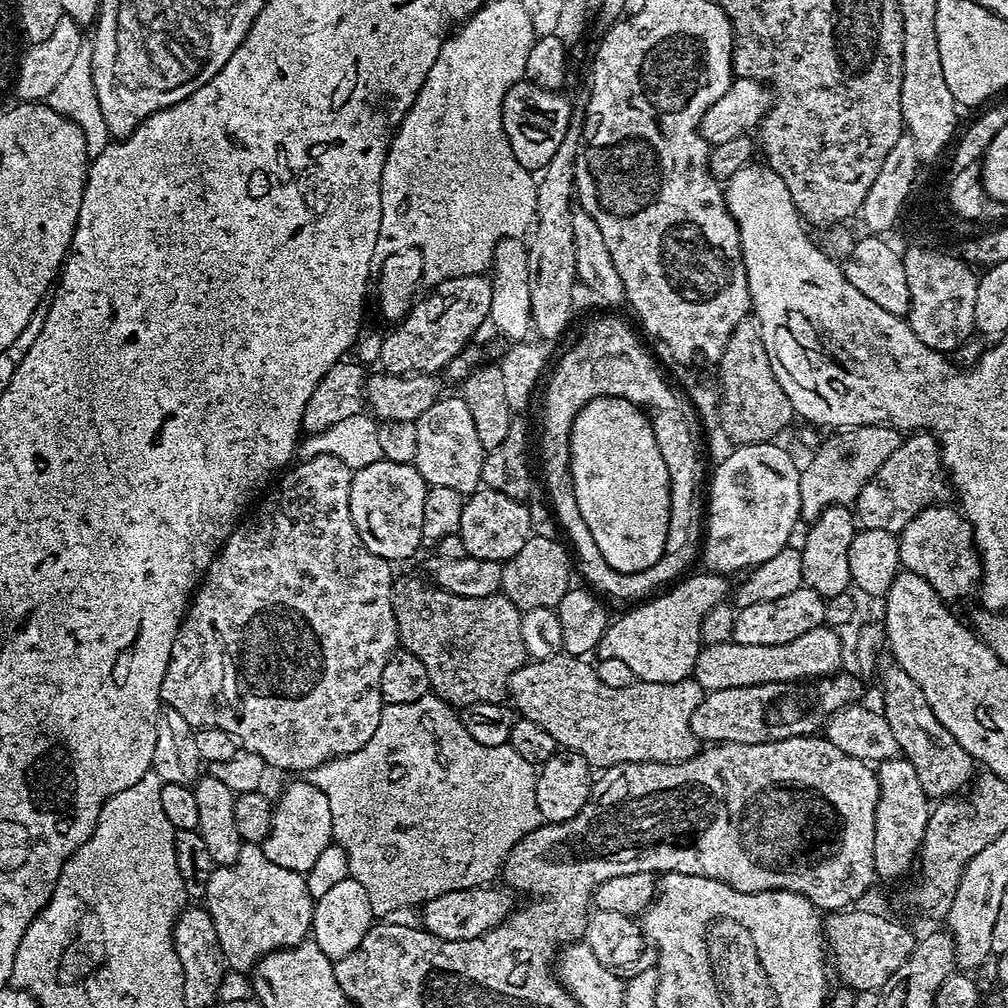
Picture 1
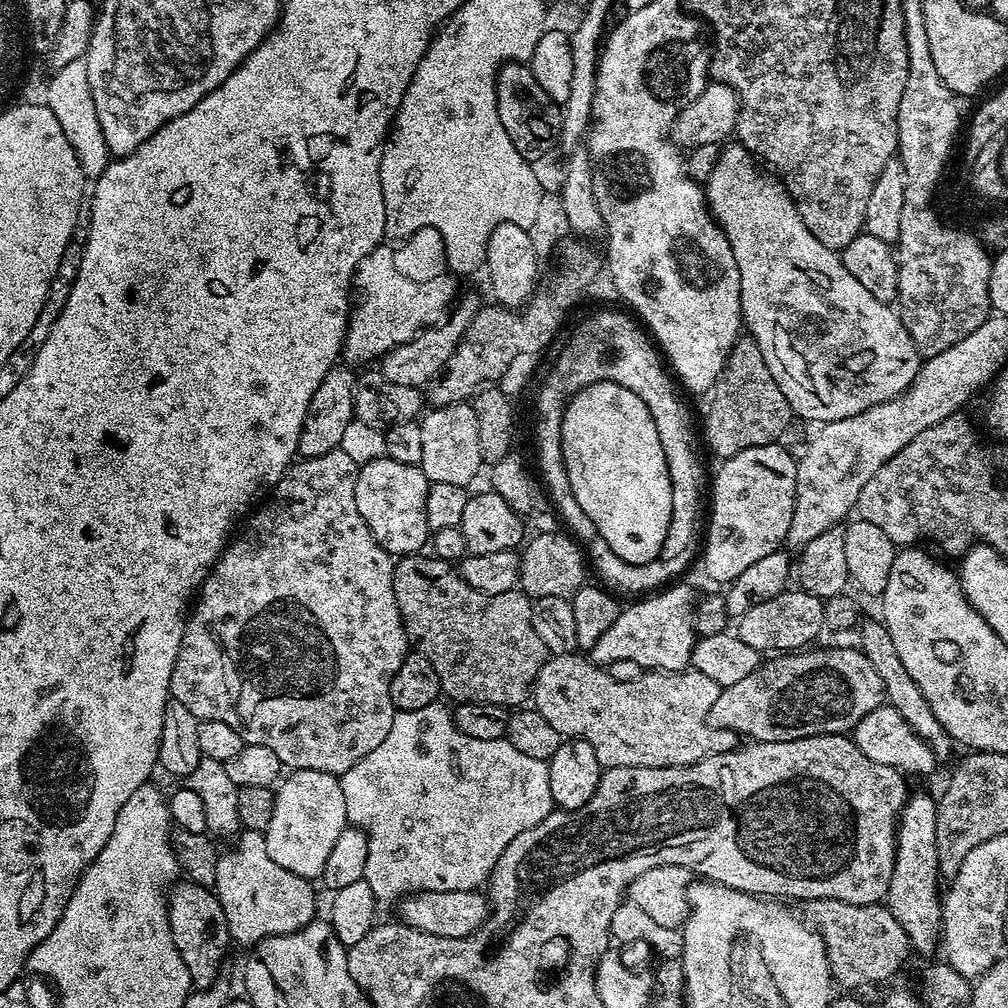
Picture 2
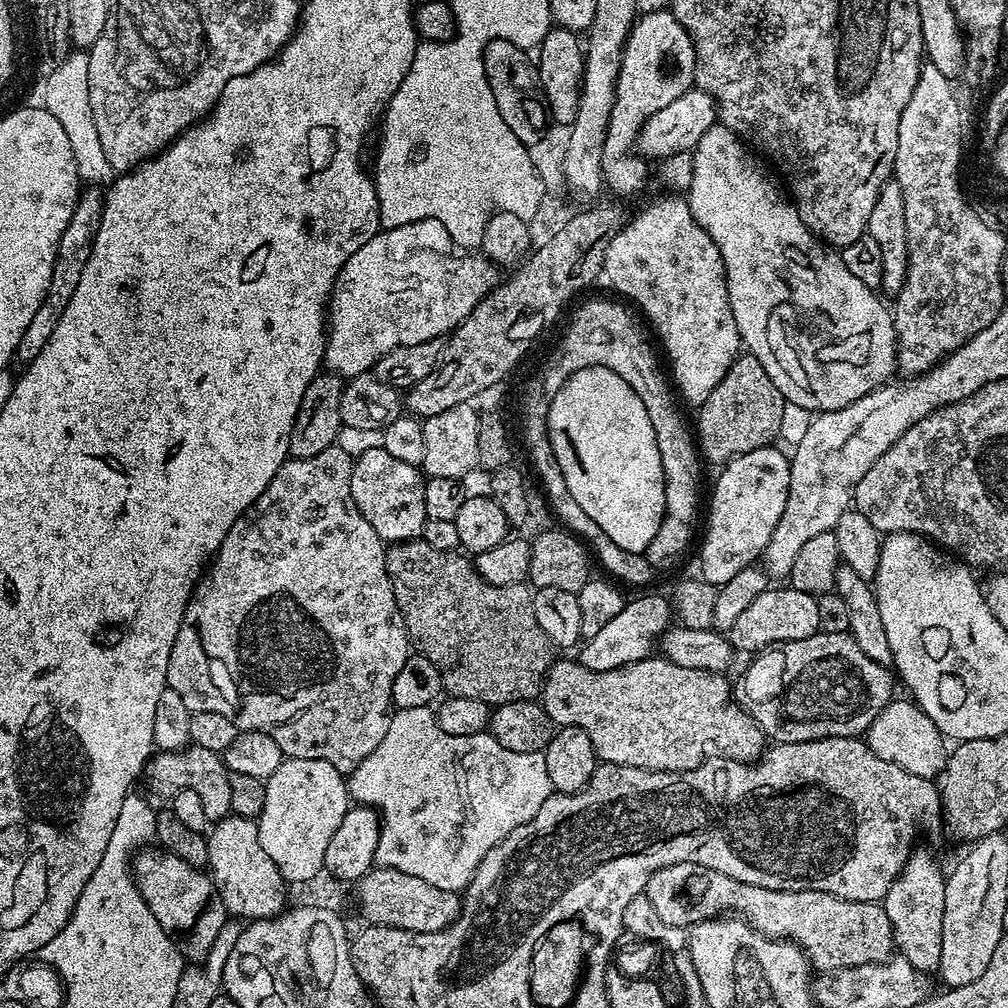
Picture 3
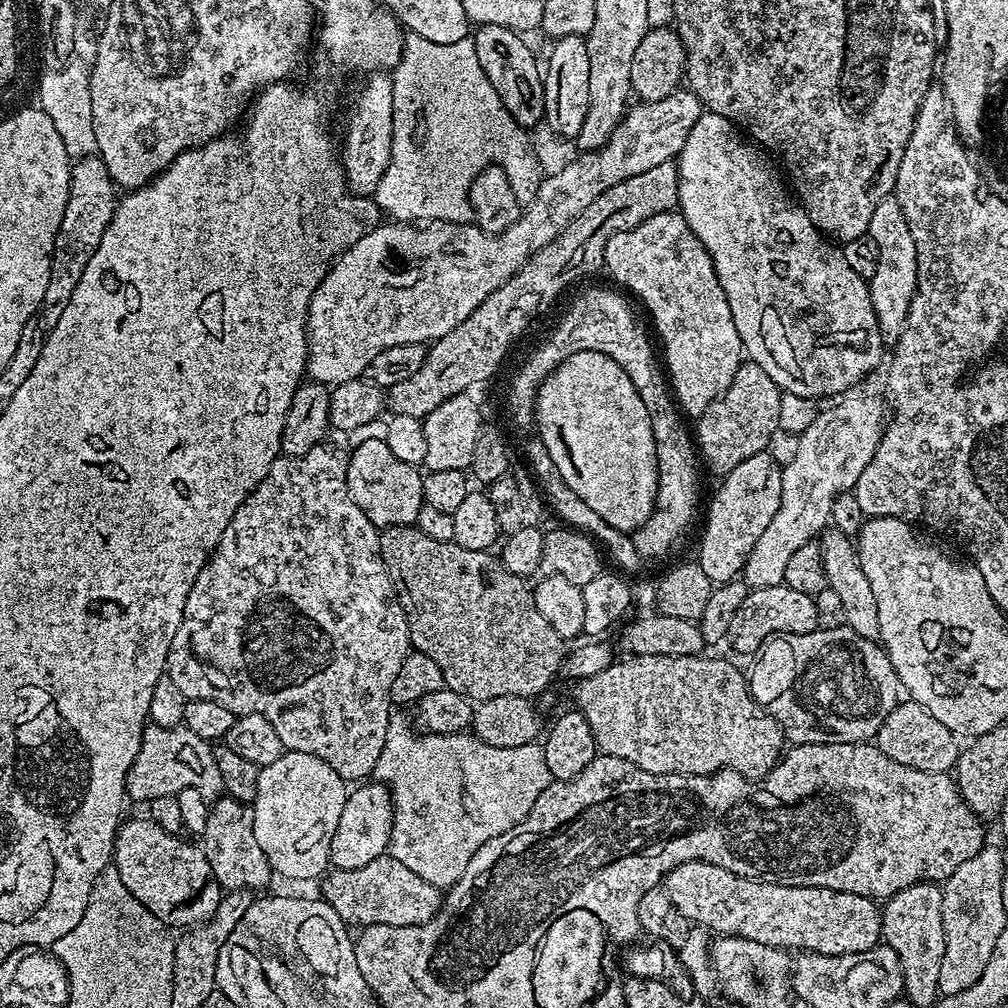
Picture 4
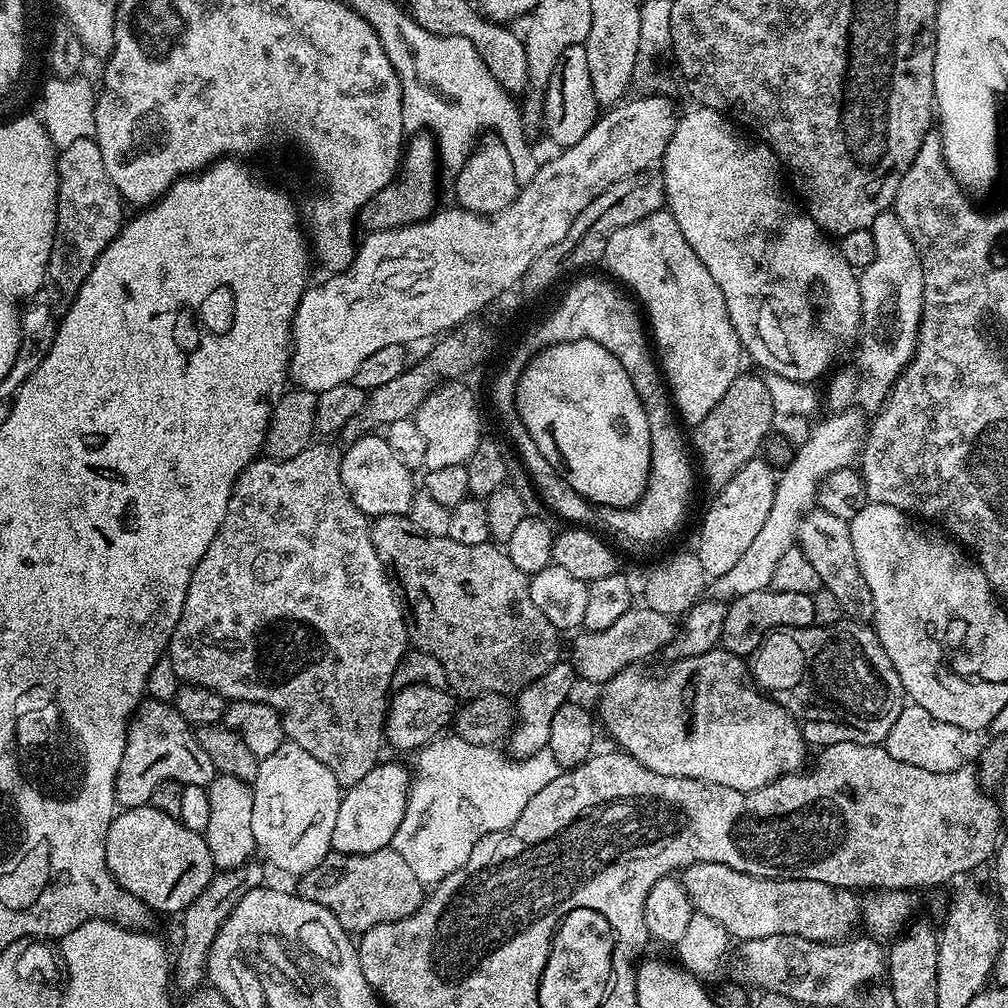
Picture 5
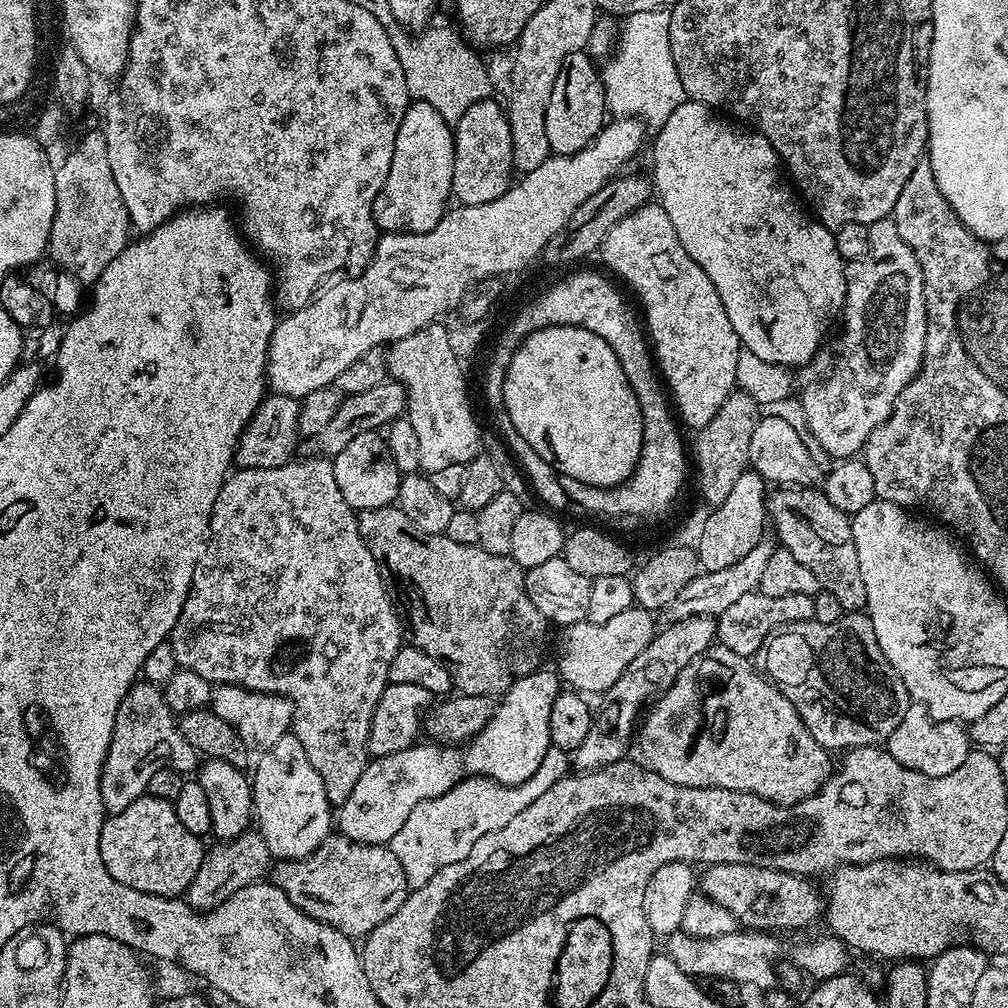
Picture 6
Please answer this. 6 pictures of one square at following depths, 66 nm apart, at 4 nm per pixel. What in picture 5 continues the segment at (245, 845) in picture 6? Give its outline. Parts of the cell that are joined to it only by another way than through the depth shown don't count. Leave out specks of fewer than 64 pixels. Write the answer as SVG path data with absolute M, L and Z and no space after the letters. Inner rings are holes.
M249 862L221 871L213 875L212 881L202 890L202 894L182 914L184 920L184 941L180 944L180 953L174 956L174 980L187 990L196 990L205 983L208 970L208 951L216 931L226 922L226 918L234 910L238 901L250 891L259 888L265 883L263 863Z

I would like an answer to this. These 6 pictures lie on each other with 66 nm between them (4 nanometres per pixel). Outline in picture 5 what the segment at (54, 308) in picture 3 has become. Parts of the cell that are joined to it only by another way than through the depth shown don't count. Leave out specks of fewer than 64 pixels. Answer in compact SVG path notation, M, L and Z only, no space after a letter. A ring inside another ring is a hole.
M93 137L80 138L78 142L59 149L56 157L56 233L48 259L47 279L52 280L67 294L74 294L90 274L96 259L110 246L110 242L126 223L126 202L118 194L118 186L110 182Z

